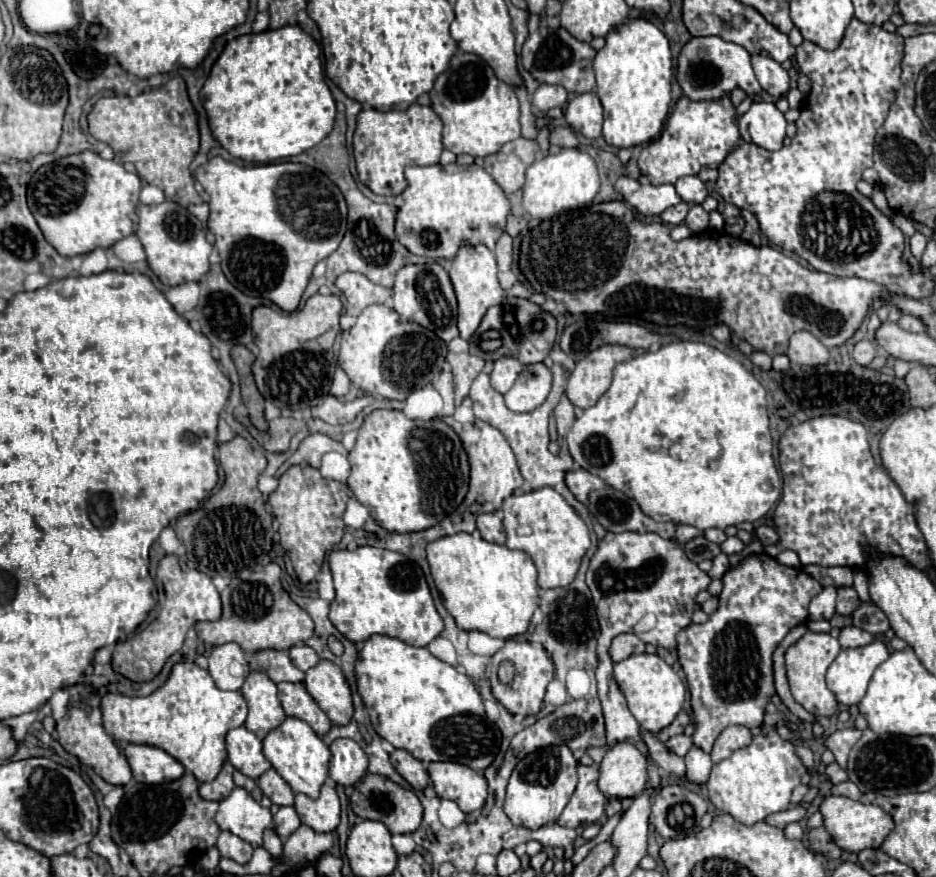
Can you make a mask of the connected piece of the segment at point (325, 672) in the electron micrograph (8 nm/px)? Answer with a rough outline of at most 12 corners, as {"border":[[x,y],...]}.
{"border":[[320,660],[304,684],[332,720],[352,720],[352,694],[336,664]]}

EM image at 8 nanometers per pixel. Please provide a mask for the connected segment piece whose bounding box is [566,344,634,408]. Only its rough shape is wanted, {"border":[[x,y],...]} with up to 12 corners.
{"border":[[626,346],[590,352],[568,376],[566,396],[594,406],[608,390],[616,364],[632,358]]}

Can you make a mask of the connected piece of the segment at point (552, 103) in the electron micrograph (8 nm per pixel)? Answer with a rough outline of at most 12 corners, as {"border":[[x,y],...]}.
{"border":[[540,84],[532,106],[540,112],[562,108],[568,92],[562,86]]}

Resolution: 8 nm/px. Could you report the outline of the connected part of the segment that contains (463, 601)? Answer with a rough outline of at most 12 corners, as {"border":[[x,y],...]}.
{"border":[[458,532],[426,546],[460,630],[512,638],[538,608],[528,554]]}

